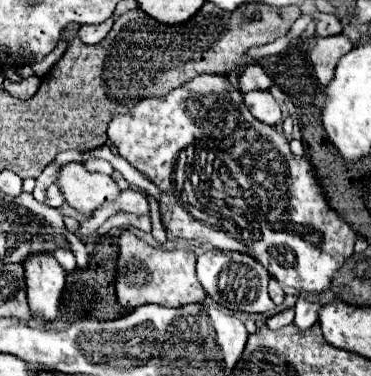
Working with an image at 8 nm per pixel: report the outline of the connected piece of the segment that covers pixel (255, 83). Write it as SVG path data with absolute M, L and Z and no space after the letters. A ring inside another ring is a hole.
M247 65L239 73L241 93L253 91L253 89L269 89L269 85L271 85L271 79L261 65Z

